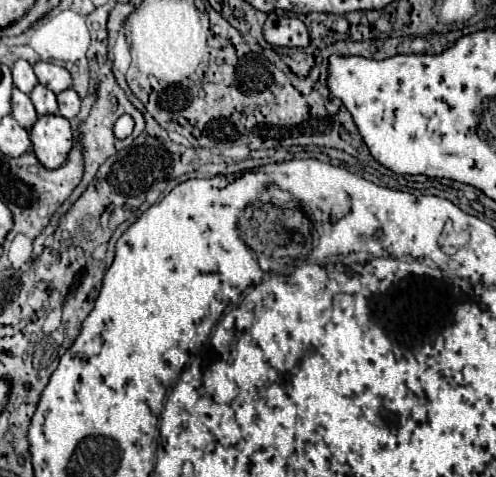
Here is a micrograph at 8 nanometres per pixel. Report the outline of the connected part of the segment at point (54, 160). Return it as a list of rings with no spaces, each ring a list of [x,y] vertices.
[[[43,115],[31,129],[33,153],[45,169],[57,169],[65,163],[73,147],[73,133],[67,119],[61,115]]]

